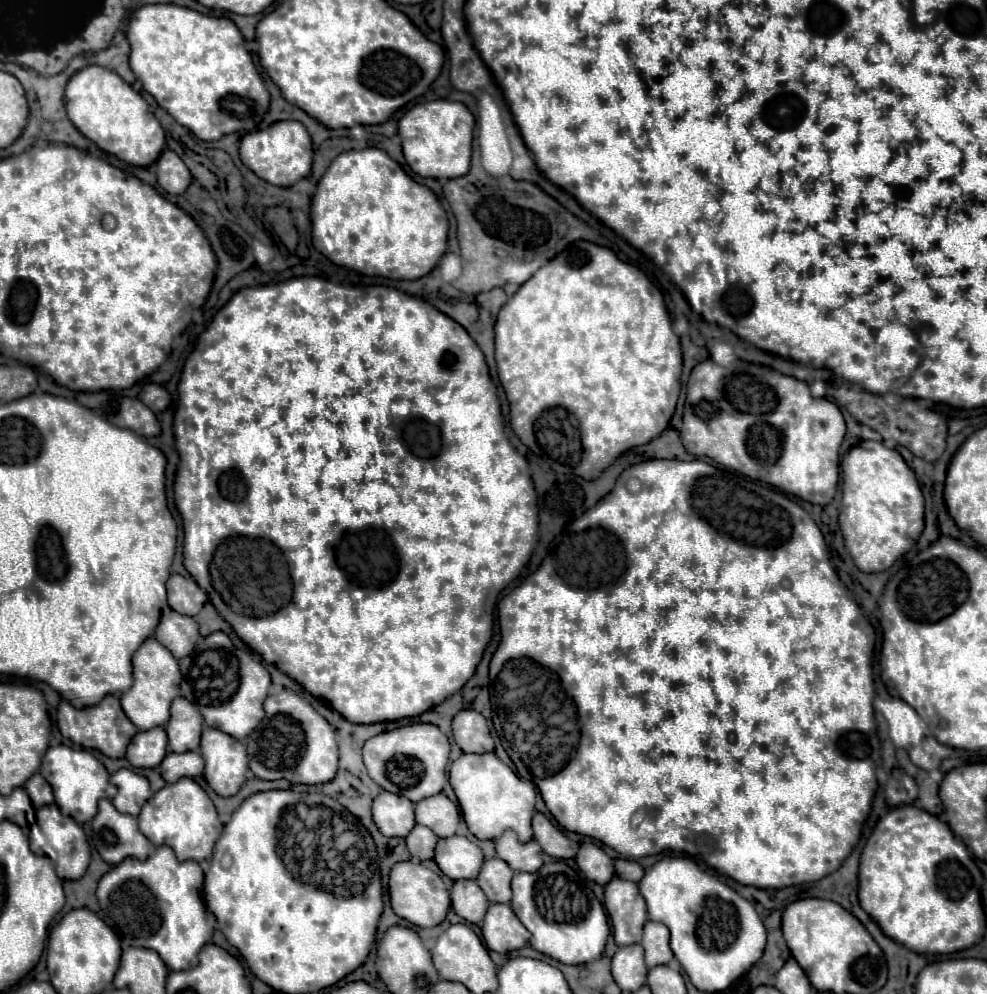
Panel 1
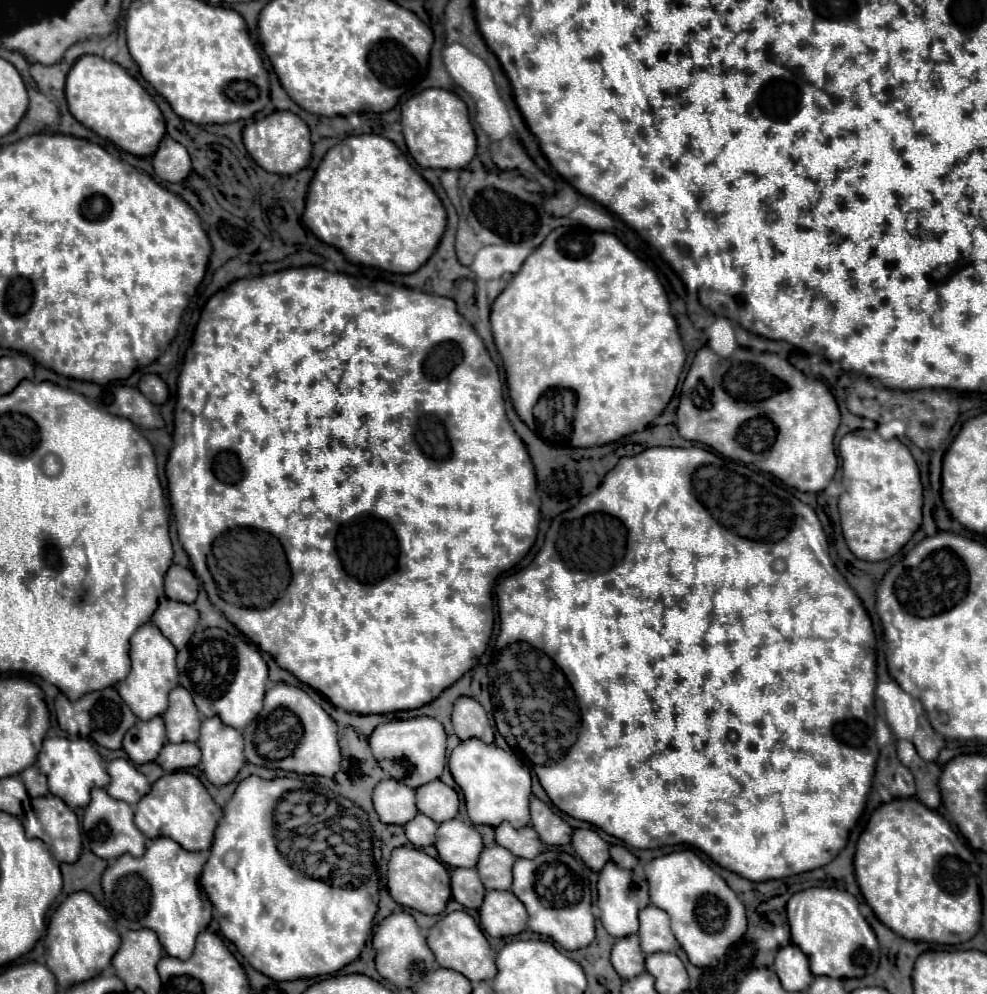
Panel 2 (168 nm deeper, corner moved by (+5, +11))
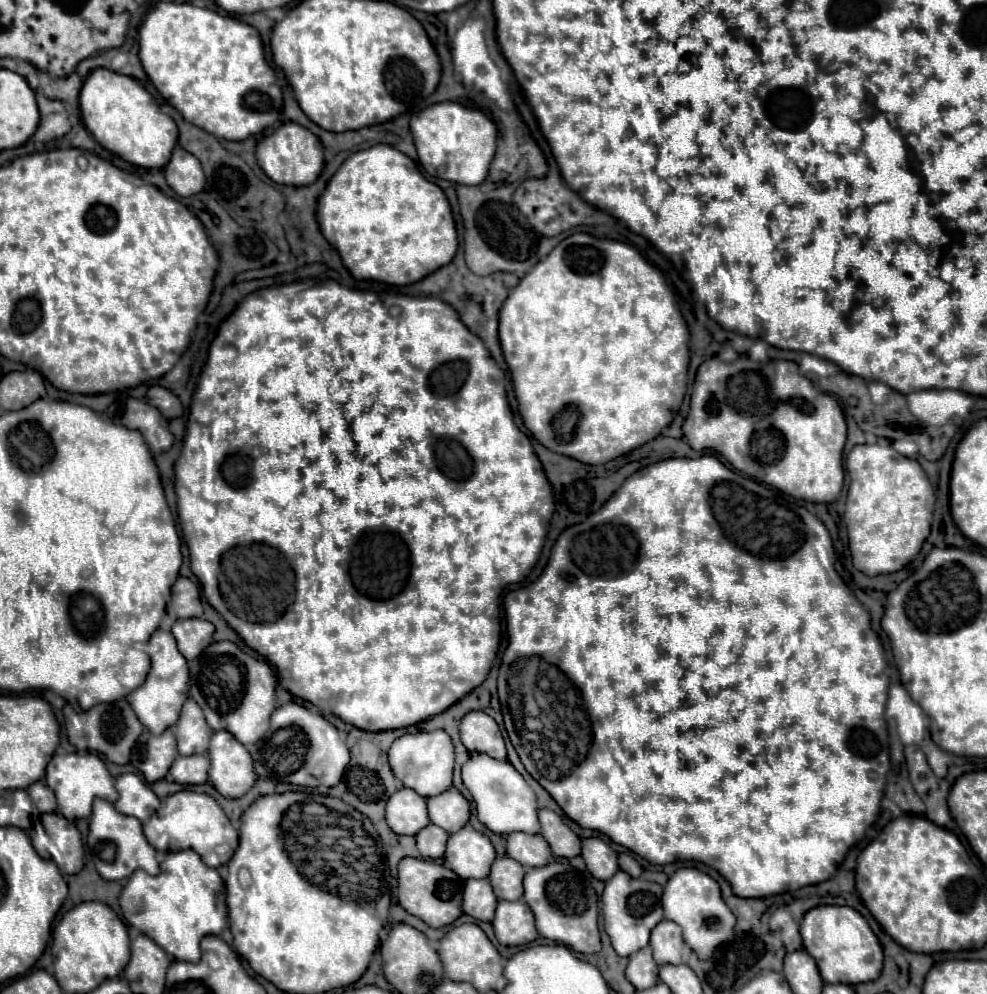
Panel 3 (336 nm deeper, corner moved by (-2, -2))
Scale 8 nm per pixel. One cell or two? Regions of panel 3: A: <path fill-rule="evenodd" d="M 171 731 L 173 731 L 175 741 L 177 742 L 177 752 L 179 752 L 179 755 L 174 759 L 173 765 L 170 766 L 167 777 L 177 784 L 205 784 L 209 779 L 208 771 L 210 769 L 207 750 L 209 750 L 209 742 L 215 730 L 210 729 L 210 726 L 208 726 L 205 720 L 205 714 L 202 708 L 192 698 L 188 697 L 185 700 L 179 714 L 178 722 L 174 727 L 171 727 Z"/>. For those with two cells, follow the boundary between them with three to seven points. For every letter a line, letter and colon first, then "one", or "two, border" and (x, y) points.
A: two, border (179, 755), (193, 754), (206, 755)

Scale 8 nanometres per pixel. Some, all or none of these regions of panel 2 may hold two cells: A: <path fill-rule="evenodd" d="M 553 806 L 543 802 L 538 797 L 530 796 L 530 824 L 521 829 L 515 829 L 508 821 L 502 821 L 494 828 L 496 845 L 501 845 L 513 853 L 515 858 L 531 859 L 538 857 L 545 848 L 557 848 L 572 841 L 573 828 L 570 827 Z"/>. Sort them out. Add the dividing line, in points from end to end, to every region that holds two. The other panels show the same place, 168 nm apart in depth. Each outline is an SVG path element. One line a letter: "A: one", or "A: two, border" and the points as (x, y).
A: two, border (529, 824), (534, 828), (545, 847)

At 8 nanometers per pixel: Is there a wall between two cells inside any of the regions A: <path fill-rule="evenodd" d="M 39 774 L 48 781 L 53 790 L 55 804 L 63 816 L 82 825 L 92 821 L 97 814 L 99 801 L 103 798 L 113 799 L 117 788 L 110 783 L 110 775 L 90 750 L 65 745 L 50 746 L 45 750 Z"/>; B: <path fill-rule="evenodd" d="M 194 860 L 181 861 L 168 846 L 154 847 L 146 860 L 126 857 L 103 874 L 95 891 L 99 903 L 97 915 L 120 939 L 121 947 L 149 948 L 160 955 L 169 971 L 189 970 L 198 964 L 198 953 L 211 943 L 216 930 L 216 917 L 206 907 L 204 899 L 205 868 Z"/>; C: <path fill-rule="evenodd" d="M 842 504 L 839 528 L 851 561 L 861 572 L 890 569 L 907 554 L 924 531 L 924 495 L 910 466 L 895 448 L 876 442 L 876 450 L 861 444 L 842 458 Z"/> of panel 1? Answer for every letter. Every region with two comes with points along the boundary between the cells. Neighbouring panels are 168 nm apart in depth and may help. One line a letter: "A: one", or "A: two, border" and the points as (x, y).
A: one
B: one
C: one

